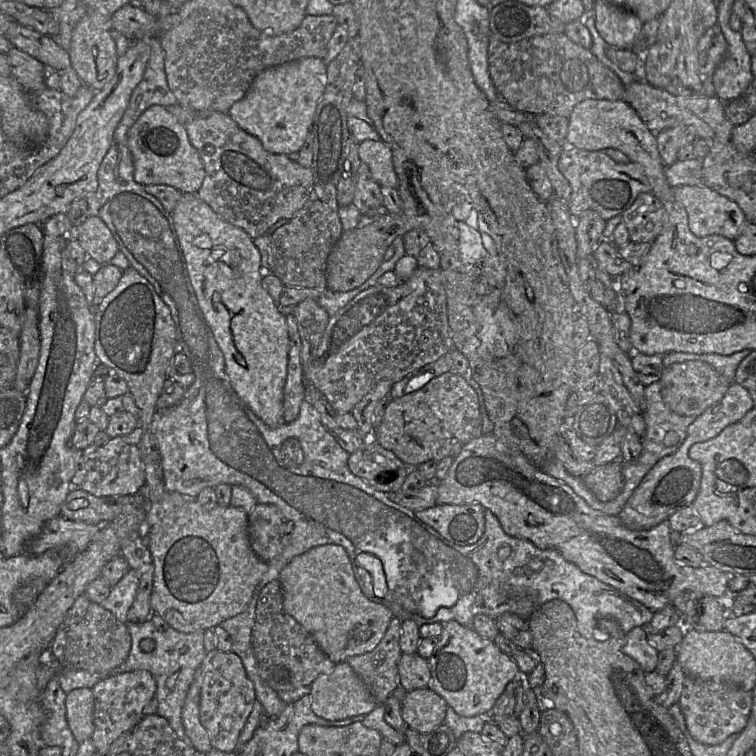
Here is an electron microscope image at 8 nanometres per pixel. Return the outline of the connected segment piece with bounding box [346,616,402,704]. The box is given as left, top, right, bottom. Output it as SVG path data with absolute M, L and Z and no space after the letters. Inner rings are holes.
M393 616L383 638L372 651L346 660L368 687L377 704L383 704L400 685L398 662L402 655L399 644L401 622Z

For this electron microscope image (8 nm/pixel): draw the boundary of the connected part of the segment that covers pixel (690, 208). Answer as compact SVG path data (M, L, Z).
M683 185L673 187L674 196L686 209L689 227L698 237L722 235L734 241L748 223L744 212L732 199L706 185Z

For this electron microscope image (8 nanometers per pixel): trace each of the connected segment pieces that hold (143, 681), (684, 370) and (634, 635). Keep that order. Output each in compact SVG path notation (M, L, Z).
M147 670L111 674L100 679L92 688L94 697L91 741L96 751L106 751L123 733L132 730L143 717L143 709L154 698L156 680Z
M700 360L674 363L665 367L659 382L665 404L679 415L694 417L700 416L708 407L719 402L730 386L715 368Z
M636 626L627 633L623 646L623 652L637 661L645 673L655 670L658 663L658 650L649 642L647 634L646 627Z

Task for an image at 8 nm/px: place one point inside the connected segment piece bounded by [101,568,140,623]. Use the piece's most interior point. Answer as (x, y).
(121, 597)

